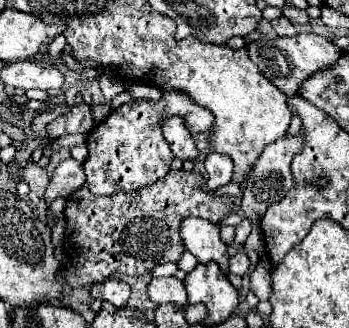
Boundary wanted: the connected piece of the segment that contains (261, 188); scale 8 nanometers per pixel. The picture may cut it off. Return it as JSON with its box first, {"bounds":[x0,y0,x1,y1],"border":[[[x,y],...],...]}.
{"bounds":[242,131,304,225],"border":[[[302,131],[298,135],[292,135],[292,137],[282,137],[274,143],[270,143],[264,153],[260,155],[260,159],[256,161],[256,167],[254,167],[254,173],[252,177],[246,181],[244,185],[244,195],[242,195],[242,211],[244,211],[244,217],[252,221],[252,225],[258,225],[262,215],[266,213],[266,209],[280,201],[292,187],[294,187],[294,181],[292,181],[292,173],[290,173],[290,161],[294,159],[294,155],[304,147],[302,143]]]}

